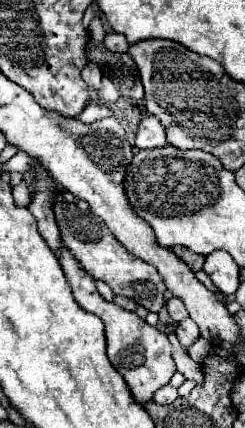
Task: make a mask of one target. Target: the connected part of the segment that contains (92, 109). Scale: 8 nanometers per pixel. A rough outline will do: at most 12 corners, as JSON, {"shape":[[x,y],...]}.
{"shape":[[90,102],[78,116],[84,124],[92,124],[112,110],[106,104]]}

